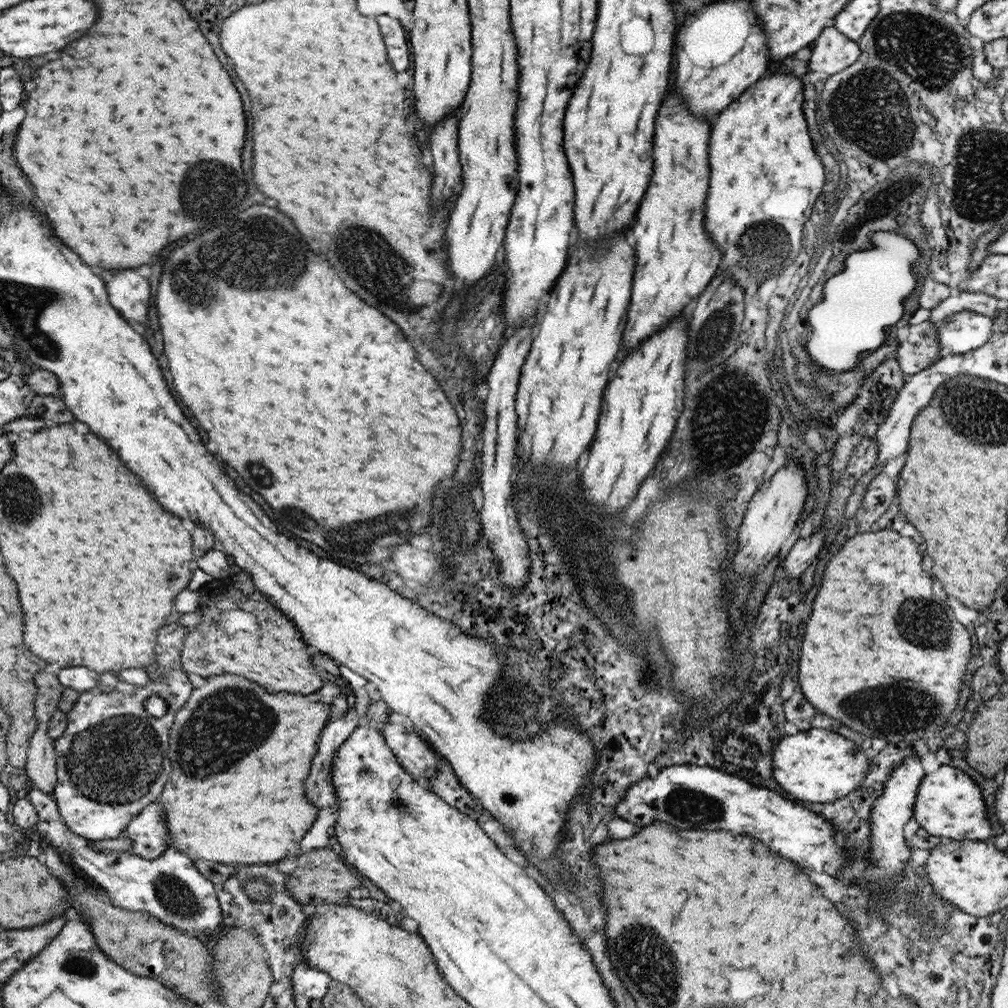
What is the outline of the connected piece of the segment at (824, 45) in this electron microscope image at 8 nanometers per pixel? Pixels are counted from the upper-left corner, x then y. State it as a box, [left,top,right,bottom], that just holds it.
[808,27,861,76]

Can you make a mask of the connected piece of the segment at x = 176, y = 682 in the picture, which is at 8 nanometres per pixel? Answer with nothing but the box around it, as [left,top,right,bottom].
[52,623,193,841]

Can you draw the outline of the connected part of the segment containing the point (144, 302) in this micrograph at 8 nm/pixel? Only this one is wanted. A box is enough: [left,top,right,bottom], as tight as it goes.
[102,270,150,323]

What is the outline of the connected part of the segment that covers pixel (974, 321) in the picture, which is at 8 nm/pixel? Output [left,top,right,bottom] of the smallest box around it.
[937,310,993,356]

